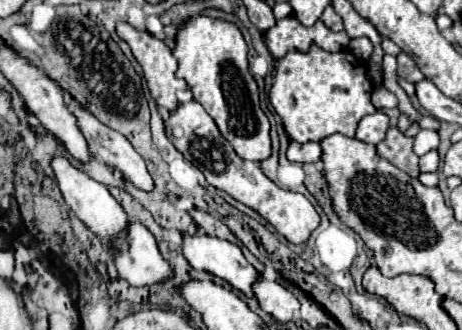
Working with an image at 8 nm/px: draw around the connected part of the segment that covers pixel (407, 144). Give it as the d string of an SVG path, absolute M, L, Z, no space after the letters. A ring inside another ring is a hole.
M391 127L387 137L377 145L377 153L393 163L395 167L403 169L411 177L419 177L419 159L413 151L413 139L405 137L397 127Z

